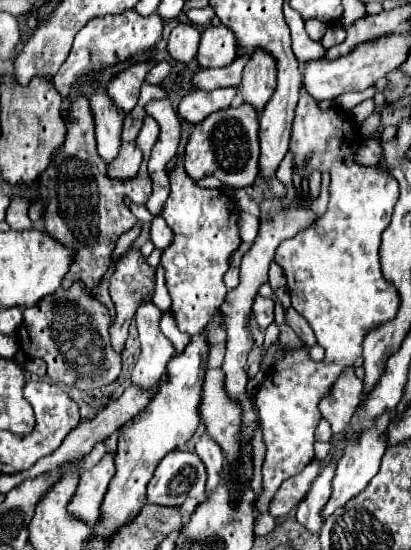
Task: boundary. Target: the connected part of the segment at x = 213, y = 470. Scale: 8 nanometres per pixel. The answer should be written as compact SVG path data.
M203 432L199 442L195 444L195 452L199 454L203 464L207 466L207 494L209 494L219 484L219 470L225 464L223 450L207 432Z

